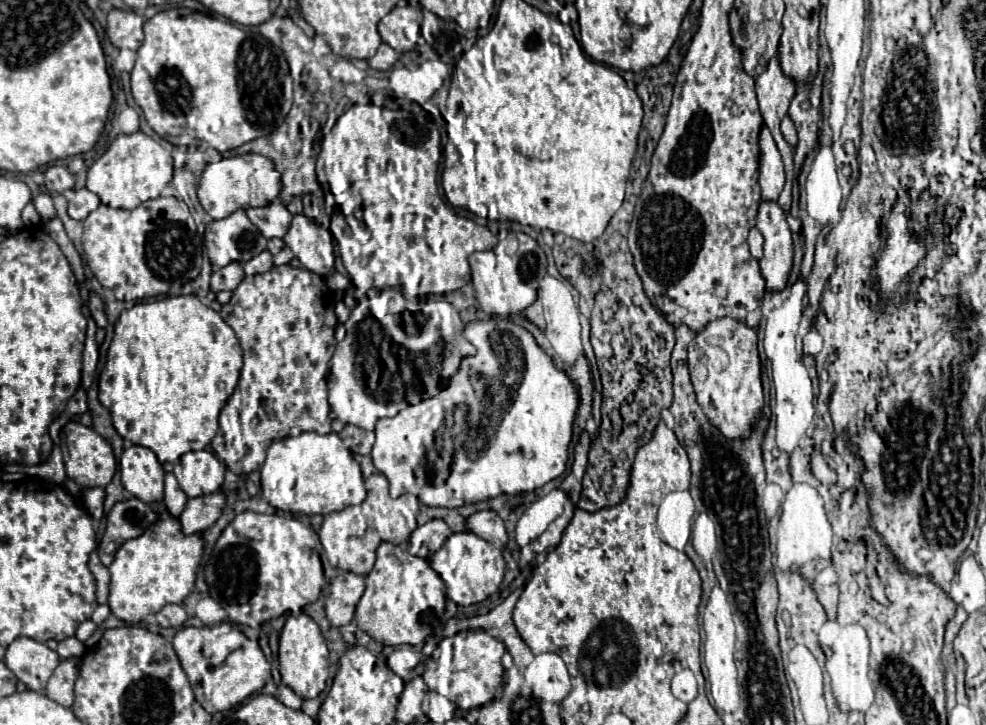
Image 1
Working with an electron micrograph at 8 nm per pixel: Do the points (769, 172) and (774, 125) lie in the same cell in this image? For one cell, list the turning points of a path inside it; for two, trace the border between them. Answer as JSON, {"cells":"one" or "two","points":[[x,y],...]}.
{"cells":"two","points":[[765,125],[770,129],[776,141],[776,146],[782,155],[786,173],[785,186],[777,201]]}

